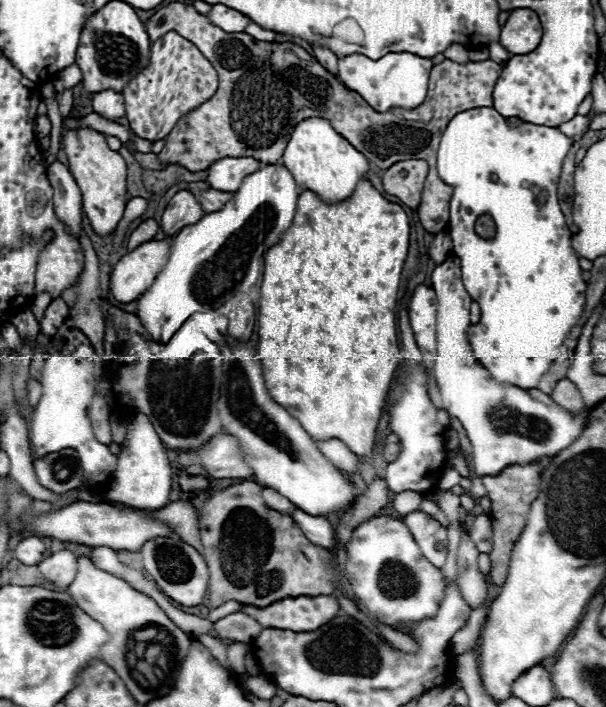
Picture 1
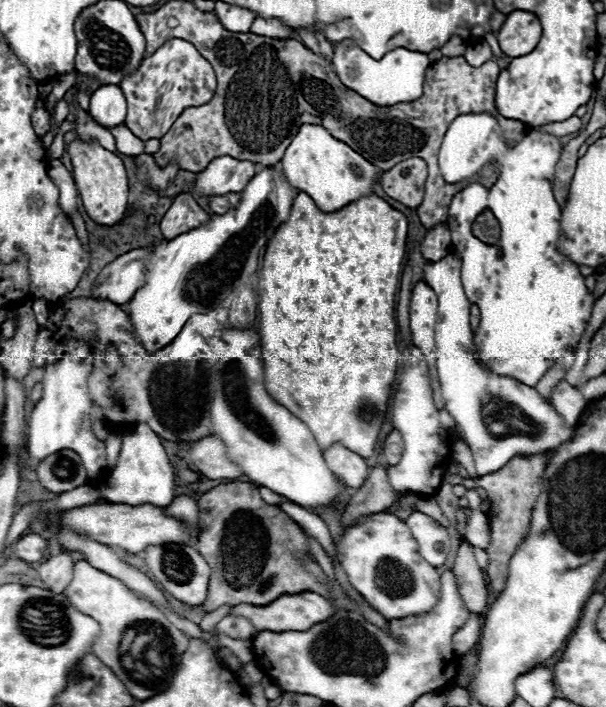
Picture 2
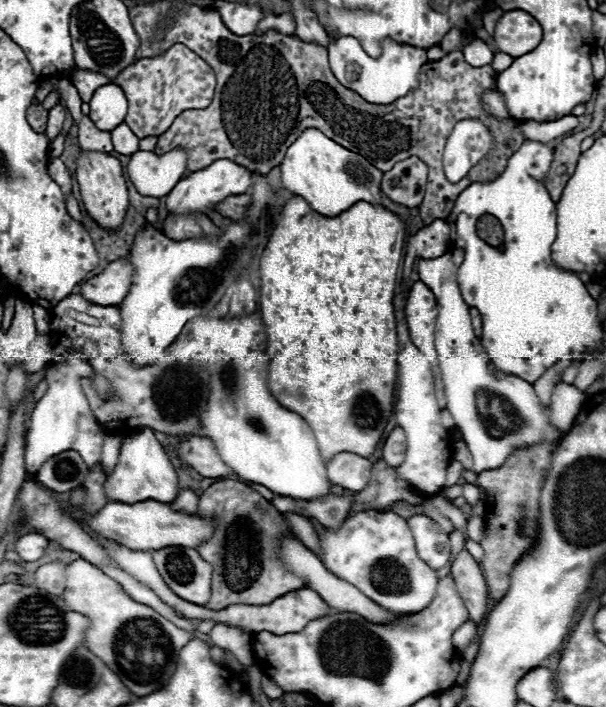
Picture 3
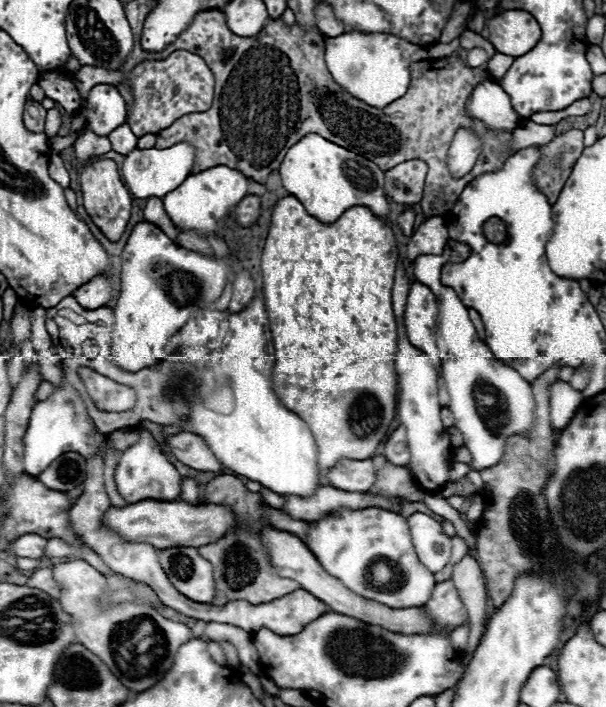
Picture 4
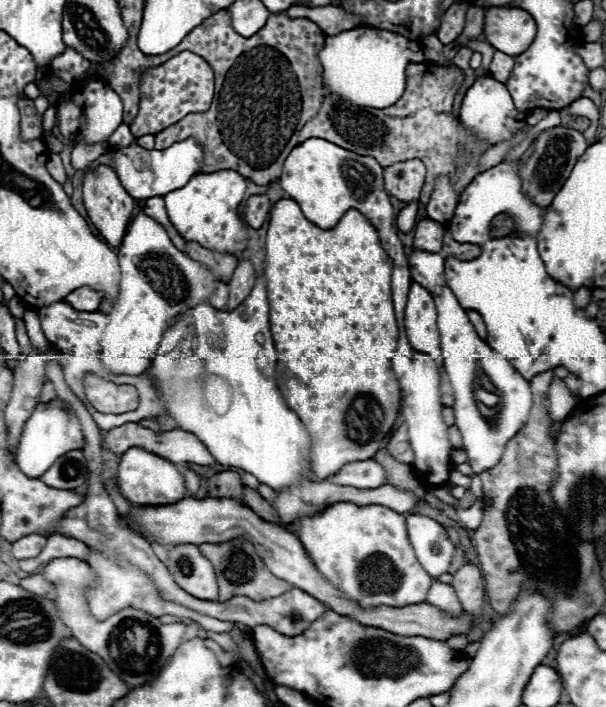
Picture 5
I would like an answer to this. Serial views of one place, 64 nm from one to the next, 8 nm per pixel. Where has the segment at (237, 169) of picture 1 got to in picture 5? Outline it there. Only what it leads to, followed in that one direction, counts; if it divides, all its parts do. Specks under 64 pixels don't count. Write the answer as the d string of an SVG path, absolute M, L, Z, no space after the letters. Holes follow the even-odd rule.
M216 170L216 172L210 172L210 174L196 174L196 176L190 178L190 182L186 186L182 186L178 190L172 190L164 196L168 218L174 224L174 228L178 230L178 234L182 234L184 240L200 242L202 246L206 246L210 250L238 254L246 248L246 224L242 222L242 218L238 214L238 206L244 200L246 184L248 184L246 178L236 174L234 170Z

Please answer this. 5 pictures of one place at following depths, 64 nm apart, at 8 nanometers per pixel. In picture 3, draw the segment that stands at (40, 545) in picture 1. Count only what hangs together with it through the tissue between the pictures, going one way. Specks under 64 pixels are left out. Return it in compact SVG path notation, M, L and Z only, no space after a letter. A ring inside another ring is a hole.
M24 534L16 540L14 552L18 552L18 556L24 562L34 562L44 554L46 546L48 546L48 538L44 538L42 534Z

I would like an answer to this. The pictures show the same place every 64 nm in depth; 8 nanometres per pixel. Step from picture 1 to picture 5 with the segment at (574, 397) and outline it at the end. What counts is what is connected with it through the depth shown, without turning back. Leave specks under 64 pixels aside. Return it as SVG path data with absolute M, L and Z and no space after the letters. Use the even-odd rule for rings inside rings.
M558 378L552 382L548 390L548 402L550 402L550 418L554 422L564 422L574 410L574 406L578 404L578 400L570 394L566 384Z

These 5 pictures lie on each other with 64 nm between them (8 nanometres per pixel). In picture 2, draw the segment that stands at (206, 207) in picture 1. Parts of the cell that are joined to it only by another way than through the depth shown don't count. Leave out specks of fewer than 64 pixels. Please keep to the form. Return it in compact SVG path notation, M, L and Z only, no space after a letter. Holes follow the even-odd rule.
M224 194L224 196L210 196L208 198L208 208L214 212L214 214L224 214L228 212L232 206L236 206L240 202L240 194Z

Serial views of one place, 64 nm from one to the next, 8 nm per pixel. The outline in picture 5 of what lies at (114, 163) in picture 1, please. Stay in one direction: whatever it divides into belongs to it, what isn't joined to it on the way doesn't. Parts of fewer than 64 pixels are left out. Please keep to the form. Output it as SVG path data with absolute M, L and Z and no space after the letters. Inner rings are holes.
M96 166L94 170L86 170L84 180L82 180L82 196L84 196L84 208L86 208L92 224L100 230L100 234L106 238L106 242L110 246L120 246L120 242L126 234L128 220L134 210L134 198L120 184L114 168Z

